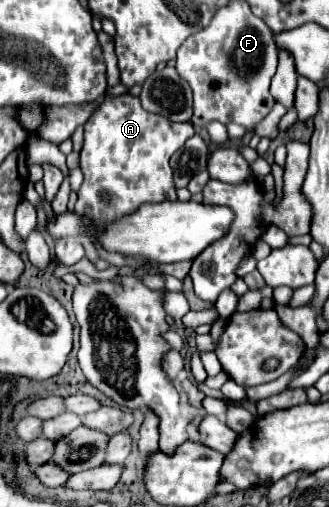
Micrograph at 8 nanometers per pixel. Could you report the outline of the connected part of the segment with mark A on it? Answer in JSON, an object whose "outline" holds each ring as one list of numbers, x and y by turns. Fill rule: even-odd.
{"outline":[[106,94,84,124,84,148,80,152,84,182,78,190,76,212,96,218,98,224,106,224,136,212,146,202,176,200,168,160,190,136,194,136,190,122,168,122,162,116,150,114,132,94]]}

